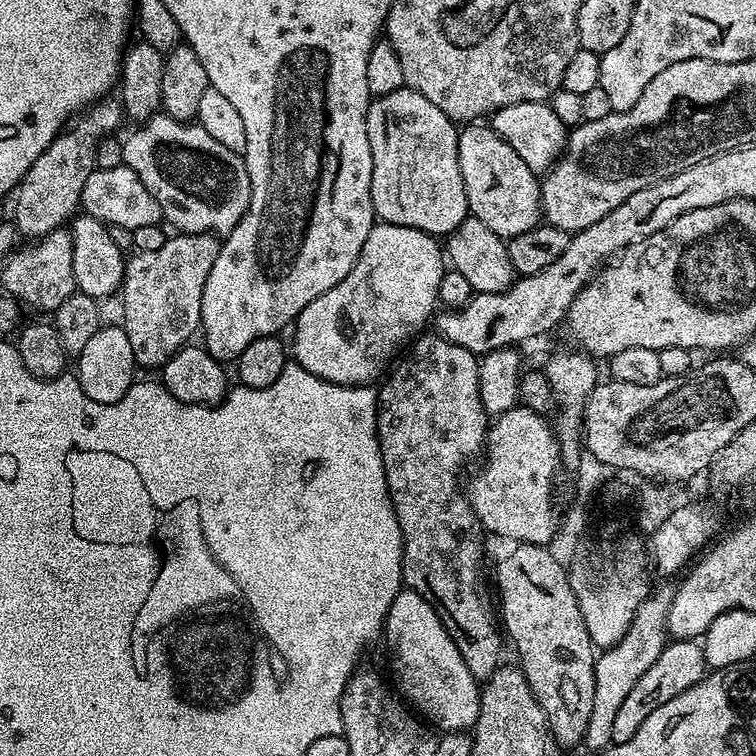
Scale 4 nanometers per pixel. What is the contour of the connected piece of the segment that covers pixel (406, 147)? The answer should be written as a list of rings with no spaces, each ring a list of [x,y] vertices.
[[[407,86],[394,90],[394,94],[375,97],[366,112],[366,134],[370,138],[372,155],[372,205],[383,223],[410,227],[435,238],[444,238],[468,219],[466,190],[458,162],[458,128],[449,116],[434,106],[434,102],[422,98],[422,94]]]

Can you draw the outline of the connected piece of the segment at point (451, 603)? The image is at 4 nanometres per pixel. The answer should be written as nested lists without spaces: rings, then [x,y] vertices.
[[[439,334],[426,335],[421,335],[411,345],[412,353],[391,369],[392,377],[388,381],[385,379],[379,385],[376,433],[380,439],[388,496],[404,539],[403,583],[422,594],[422,598],[434,606],[438,618],[442,618],[442,626],[446,626],[450,638],[454,638],[458,654],[462,654],[462,662],[466,662],[477,682],[483,682],[490,679],[501,663],[502,628],[497,617],[495,620],[488,613],[484,596],[480,593],[480,563],[484,560],[486,533],[470,506],[462,480],[460,484],[460,471],[467,460],[474,459],[476,455],[479,457],[485,451],[490,417],[482,406],[477,353]]]

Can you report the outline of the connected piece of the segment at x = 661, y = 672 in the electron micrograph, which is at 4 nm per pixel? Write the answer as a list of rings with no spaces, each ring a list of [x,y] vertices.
[[[699,639],[672,640],[665,644],[662,654],[658,654],[658,662],[654,662],[654,666],[650,666],[650,670],[646,670],[646,674],[642,674],[638,682],[634,682],[634,690],[626,694],[626,702],[618,706],[618,715],[614,718],[612,743],[630,742],[638,726],[642,726],[642,722],[646,722],[646,718],[654,714],[658,706],[670,702],[670,698],[678,698],[678,694],[693,688],[705,675],[704,645]]]

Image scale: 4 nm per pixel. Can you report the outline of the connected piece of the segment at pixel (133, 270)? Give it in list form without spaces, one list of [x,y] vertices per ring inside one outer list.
[[[185,232],[183,234],[169,235],[168,241],[164,243],[159,250],[153,250],[151,252],[136,252],[127,257],[124,266],[124,283],[122,285],[122,297],[124,296],[124,321],[122,321],[122,327],[126,334],[126,338],[130,338],[130,350],[134,350],[134,358],[141,369],[163,369],[167,360],[169,360],[177,350],[183,348],[185,344],[193,339],[192,335],[194,335],[195,332],[197,335],[198,329],[200,328],[200,315],[202,314],[202,290],[206,290],[206,278],[210,278],[210,266],[214,266],[214,258],[218,258],[220,245],[221,241],[217,239],[213,233]]]

